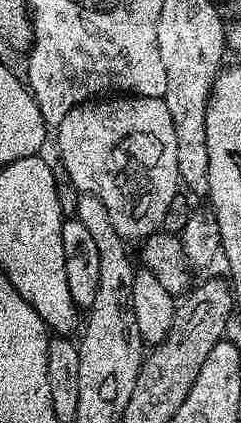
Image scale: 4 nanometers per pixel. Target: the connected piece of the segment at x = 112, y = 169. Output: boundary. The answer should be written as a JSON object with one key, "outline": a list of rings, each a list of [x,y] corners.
{"outline":[[[109,95],[104,99],[90,99],[84,101],[82,105],[77,105],[71,111],[67,111],[67,115],[63,115],[63,119],[55,127],[55,133],[57,133],[57,153],[59,155],[57,157],[63,167],[66,168],[71,183],[80,194],[90,193],[99,197],[103,206],[107,207],[107,212],[118,235],[123,237],[126,242],[132,243],[134,241],[134,243],[137,243],[161,229],[163,215],[167,215],[167,207],[170,205],[171,199],[175,199],[175,195],[182,188],[179,163],[175,155],[175,123],[171,123],[171,111],[167,111],[167,103],[164,97]]]}

